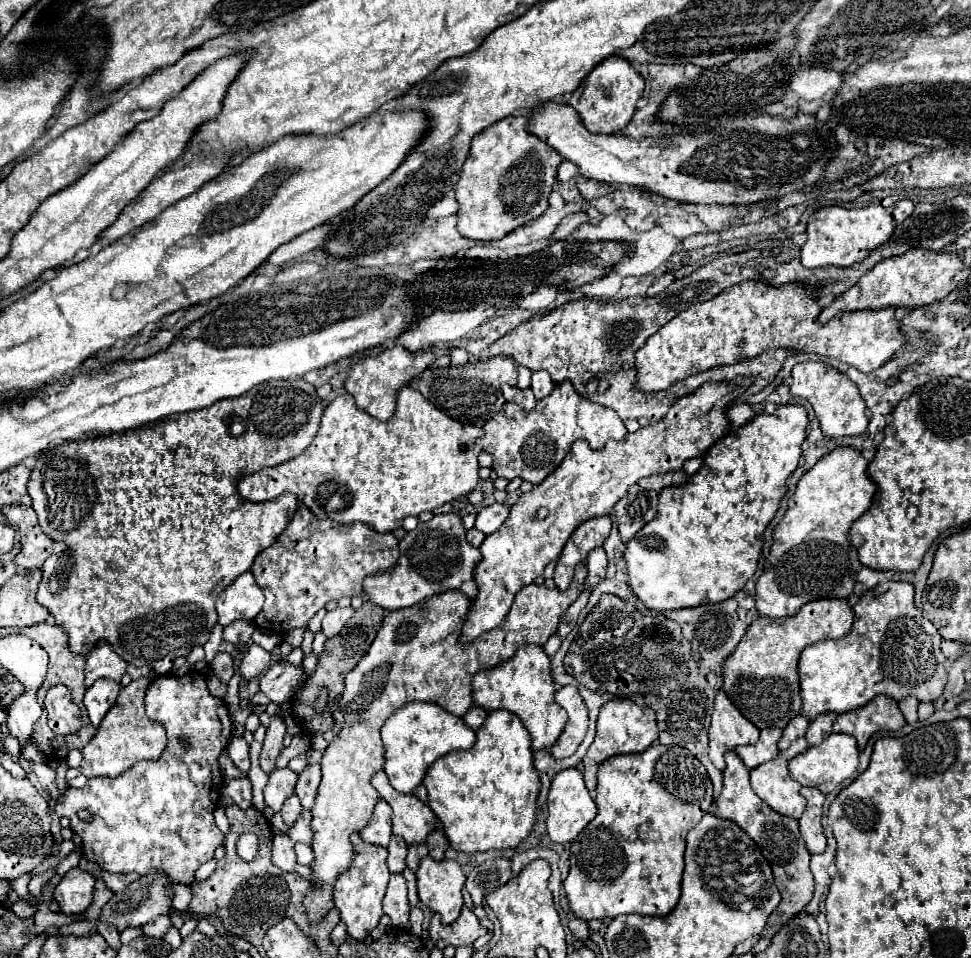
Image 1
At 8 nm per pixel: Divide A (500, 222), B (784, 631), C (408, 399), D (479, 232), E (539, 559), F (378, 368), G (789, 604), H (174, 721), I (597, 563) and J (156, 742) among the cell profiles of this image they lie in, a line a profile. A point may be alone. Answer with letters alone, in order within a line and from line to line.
A D
B
C
E
F
G
H
I
J

